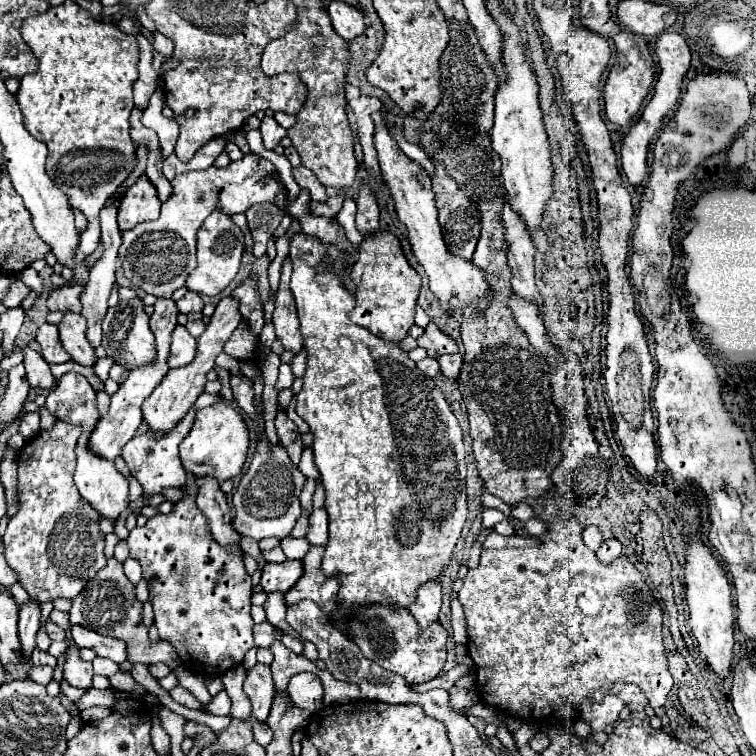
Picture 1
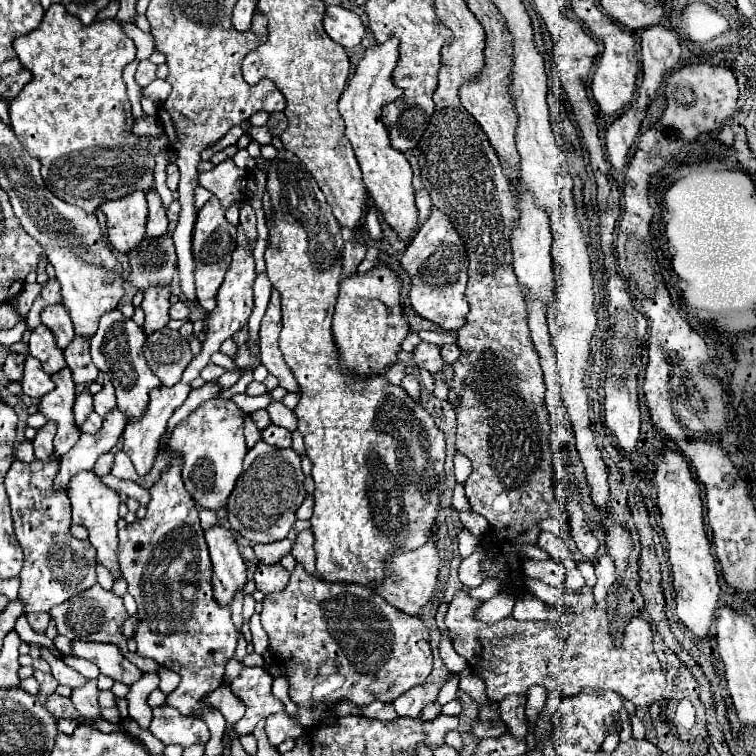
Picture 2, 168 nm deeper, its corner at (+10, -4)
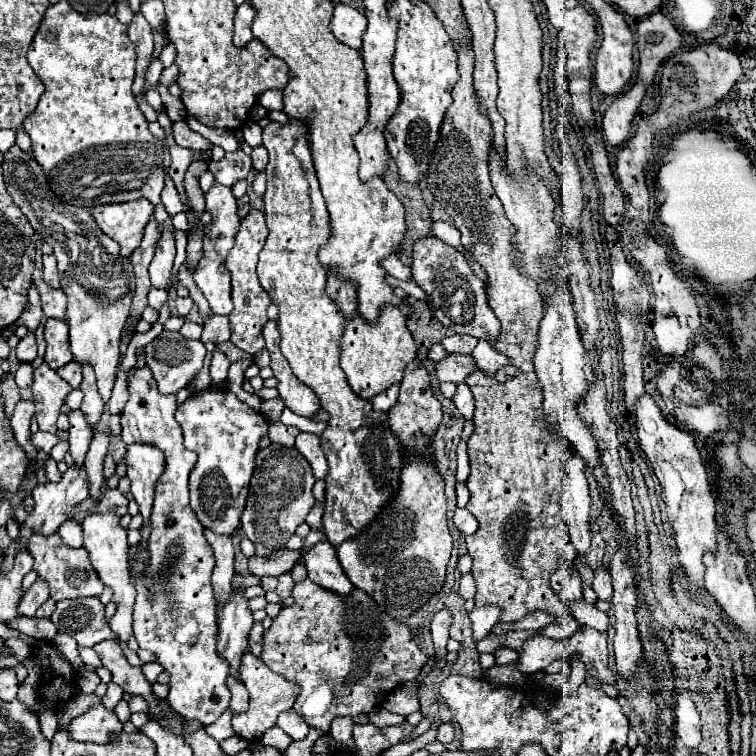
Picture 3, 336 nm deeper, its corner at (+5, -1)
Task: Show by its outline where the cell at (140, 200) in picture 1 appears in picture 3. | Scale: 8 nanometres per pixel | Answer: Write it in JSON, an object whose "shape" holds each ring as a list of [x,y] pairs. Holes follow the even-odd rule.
{"shape":[[[146,198],[124,204],[98,204],[92,208],[92,214],[102,232],[120,244],[124,256],[130,256],[142,240],[146,222],[154,214],[154,204]]]}

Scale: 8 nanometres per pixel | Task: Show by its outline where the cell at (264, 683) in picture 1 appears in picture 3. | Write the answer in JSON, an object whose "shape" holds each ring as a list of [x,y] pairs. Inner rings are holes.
{"shape":[[[244,654],[242,656],[242,664],[240,664],[240,678],[244,682],[244,686],[250,692],[250,708],[244,714],[232,716],[232,726],[234,732],[242,738],[246,738],[248,742],[256,742],[262,738],[266,728],[272,728],[276,724],[276,718],[280,712],[290,710],[296,696],[298,696],[298,686],[294,686],[290,680],[280,678],[278,674],[274,674],[270,668],[266,668],[256,656],[252,654]]]}

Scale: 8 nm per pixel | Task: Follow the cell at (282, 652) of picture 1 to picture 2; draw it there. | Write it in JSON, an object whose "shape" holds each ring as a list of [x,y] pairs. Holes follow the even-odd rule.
{"shape":[[[277,713],[265,719],[265,731],[271,745],[277,749],[279,743],[283,743],[287,737],[301,737],[303,727],[297,725],[293,719],[289,719],[285,713]]]}

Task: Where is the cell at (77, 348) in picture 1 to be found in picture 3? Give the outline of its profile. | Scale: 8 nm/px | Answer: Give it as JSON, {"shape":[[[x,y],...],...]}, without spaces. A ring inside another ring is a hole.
{"shape":[[[36,278],[34,280],[40,292],[40,302],[42,302],[42,310],[46,318],[58,318],[58,320],[66,320],[66,294],[62,294],[62,290],[54,290],[50,286],[46,286],[44,280]]]}

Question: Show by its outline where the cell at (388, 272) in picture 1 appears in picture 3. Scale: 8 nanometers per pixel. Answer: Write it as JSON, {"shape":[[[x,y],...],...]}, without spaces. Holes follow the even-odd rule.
{"shape":[[[392,304],[380,308],[378,320],[372,324],[360,314],[348,318],[346,330],[340,338],[340,368],[344,370],[350,388],[362,396],[372,398],[390,384],[402,380],[404,368],[416,358],[416,342],[406,326],[406,314]]]}

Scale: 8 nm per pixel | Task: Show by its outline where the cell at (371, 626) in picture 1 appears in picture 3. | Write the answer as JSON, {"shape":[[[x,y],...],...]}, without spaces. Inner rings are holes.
{"shape":[[[306,578],[294,586],[292,598],[294,604],[282,606],[280,614],[274,618],[272,628],[264,634],[262,662],[272,672],[300,686],[294,710],[308,722],[308,726],[318,728],[324,734],[328,734],[330,722],[336,716],[368,714],[376,706],[382,706],[386,696],[396,686],[414,680],[428,660],[418,648],[412,630],[406,624],[396,622],[384,610],[380,612],[380,606],[374,602],[374,598],[370,598],[370,594],[360,588],[354,588],[348,596],[340,596]]]}

